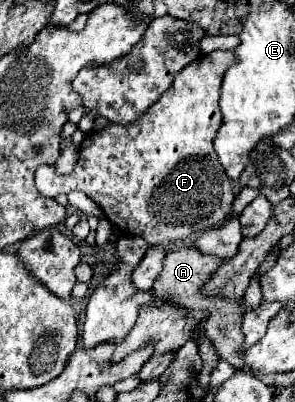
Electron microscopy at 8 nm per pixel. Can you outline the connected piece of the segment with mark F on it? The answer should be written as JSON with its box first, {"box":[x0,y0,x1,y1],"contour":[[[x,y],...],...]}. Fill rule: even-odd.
{"box":[35,51,233,245],"contour":[[[213,51],[199,57],[189,67],[177,71],[171,89],[167,89],[135,123],[109,123],[101,131],[87,133],[79,145],[79,161],[71,173],[61,175],[53,165],[41,165],[35,171],[35,185],[41,195],[57,197],[61,193],[83,191],[91,197],[121,235],[143,237],[149,245],[169,245],[189,241],[193,235],[221,223],[233,205],[231,179],[217,161],[213,139],[223,123],[219,109],[219,91],[225,69],[233,63],[233,53]]]}

